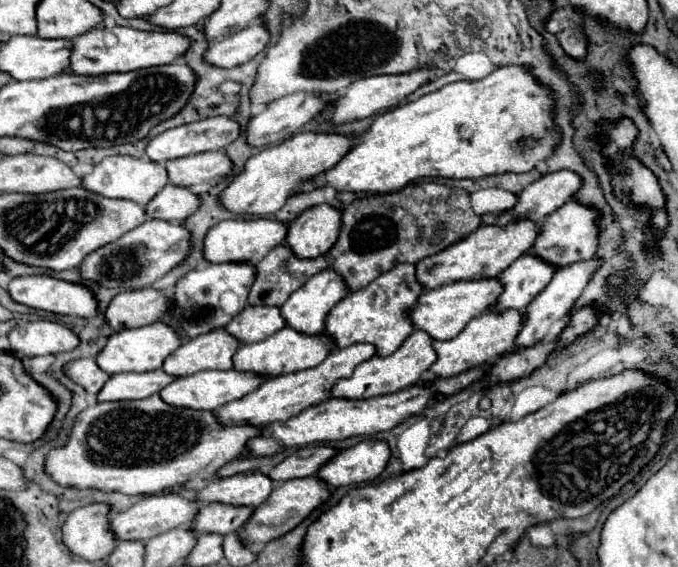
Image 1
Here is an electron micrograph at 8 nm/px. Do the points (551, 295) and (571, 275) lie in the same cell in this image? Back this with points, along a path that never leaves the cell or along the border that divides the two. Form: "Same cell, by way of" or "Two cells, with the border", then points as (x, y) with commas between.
Same cell, by way of (560, 285)

